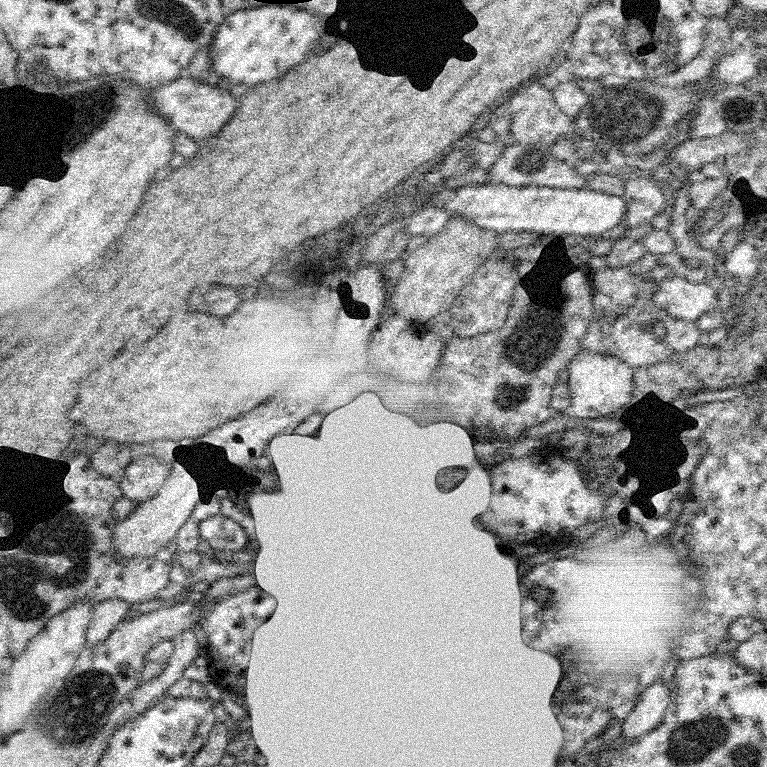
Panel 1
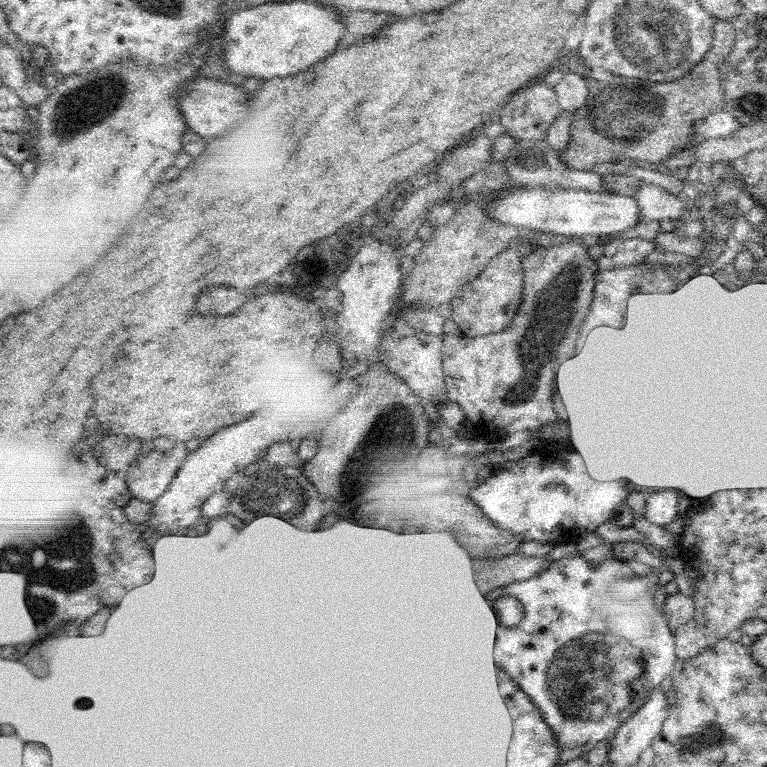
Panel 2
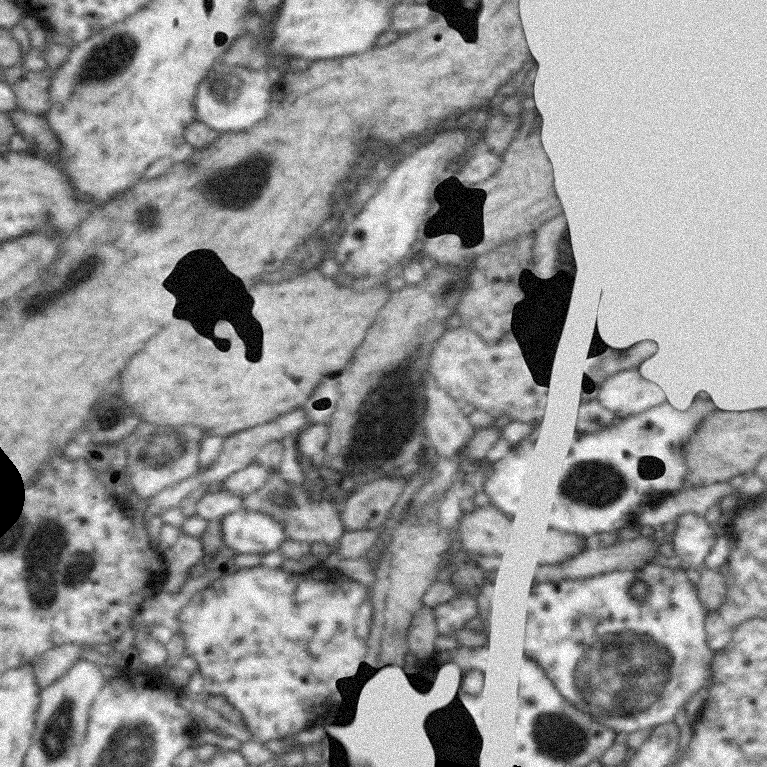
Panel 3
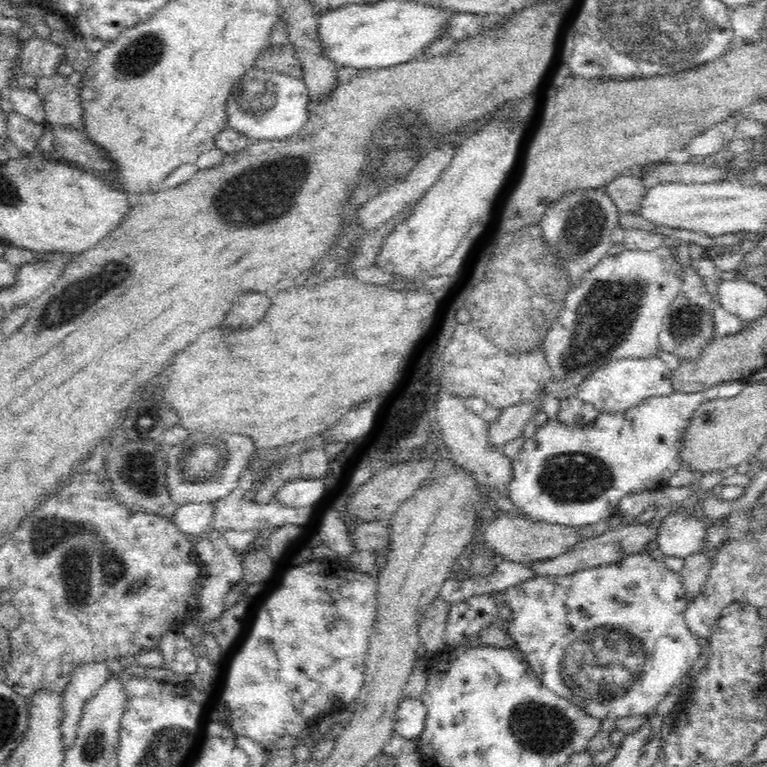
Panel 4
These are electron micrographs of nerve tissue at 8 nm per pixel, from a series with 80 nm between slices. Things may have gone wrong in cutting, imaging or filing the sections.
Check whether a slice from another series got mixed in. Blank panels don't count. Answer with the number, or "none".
none

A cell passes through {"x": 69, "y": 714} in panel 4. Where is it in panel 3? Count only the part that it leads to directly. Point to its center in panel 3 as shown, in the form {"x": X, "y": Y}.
{"x": 56, "y": 663}

